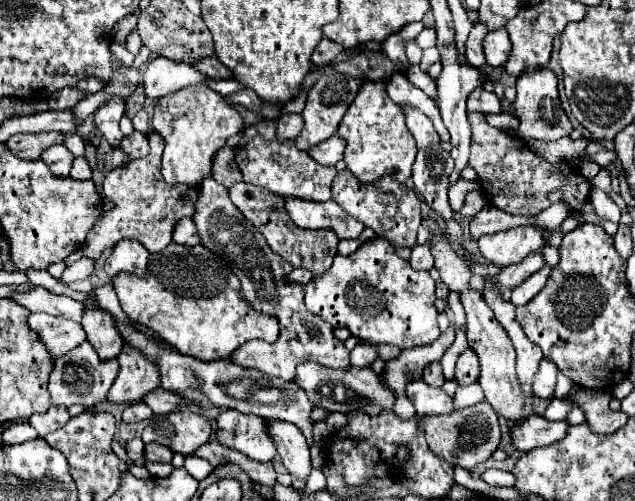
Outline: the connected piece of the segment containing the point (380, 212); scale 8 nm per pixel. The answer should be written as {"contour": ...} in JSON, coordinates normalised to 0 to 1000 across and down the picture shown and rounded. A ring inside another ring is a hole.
{"contour":[[[546,337],[531,345],[524,361],[524,397],[575,453],[584,453],[597,473],[606,473],[619,493],[654,493],[657,461],[663,449],[663,397],[650,381],[647,365],[619,365],[619,357],[594,357],[594,365],[575,365],[553,349]]]}

